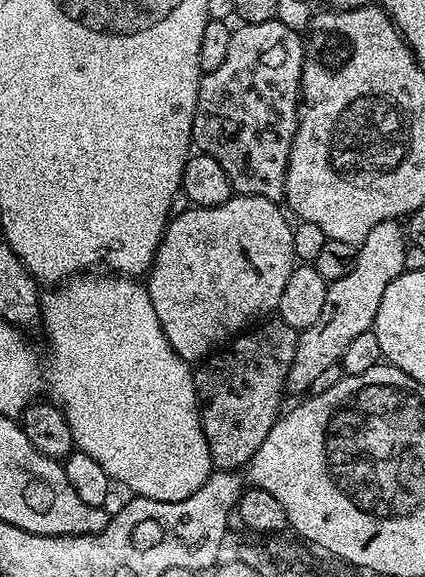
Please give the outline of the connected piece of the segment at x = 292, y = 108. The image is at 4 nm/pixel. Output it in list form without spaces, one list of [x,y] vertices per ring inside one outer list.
[[[280,20],[240,23],[232,29],[226,60],[215,71],[201,76],[192,128],[195,148],[210,155],[210,159],[218,159],[222,171],[226,171],[226,179],[230,179],[233,194],[258,195],[277,203],[284,201],[288,156],[296,134],[296,122],[300,120],[305,42],[301,34],[299,37]]]

